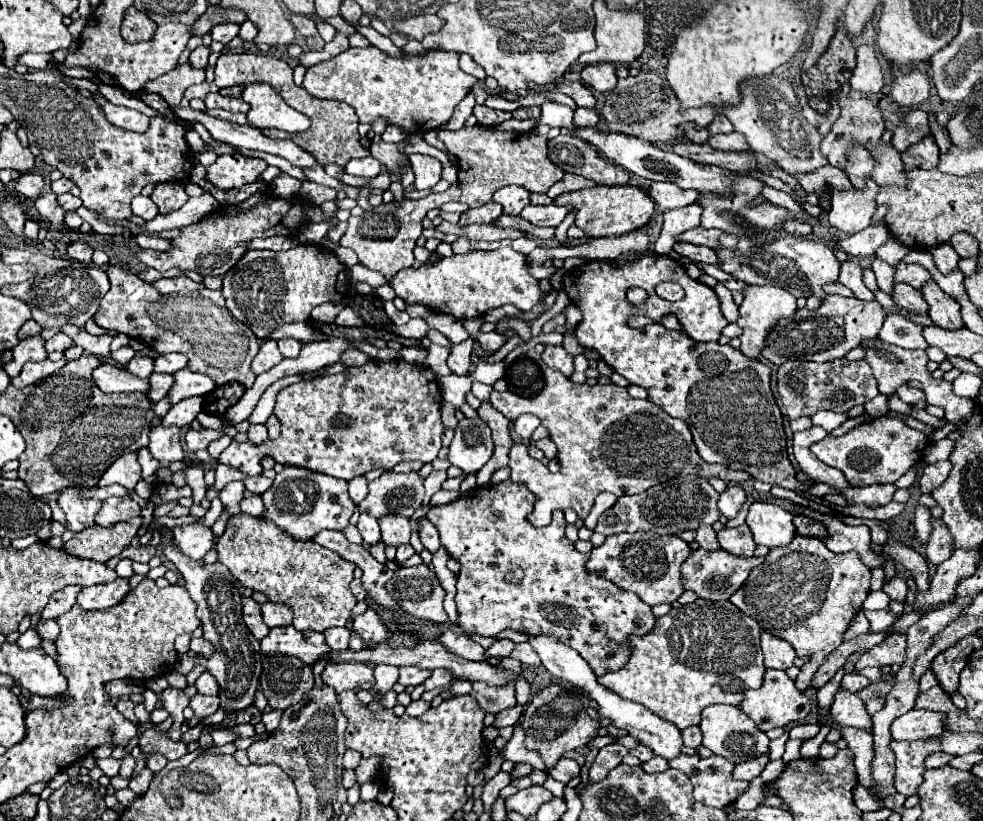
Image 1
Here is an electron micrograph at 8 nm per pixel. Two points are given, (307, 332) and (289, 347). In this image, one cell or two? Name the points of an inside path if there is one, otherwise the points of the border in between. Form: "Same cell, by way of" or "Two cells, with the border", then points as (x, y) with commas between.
Two cells, with the border (276, 341), (279, 341), (281, 340), (281, 338), (284, 337), (295, 337), (297, 340), (301, 340), (301, 342), (304, 342), (304, 344)

